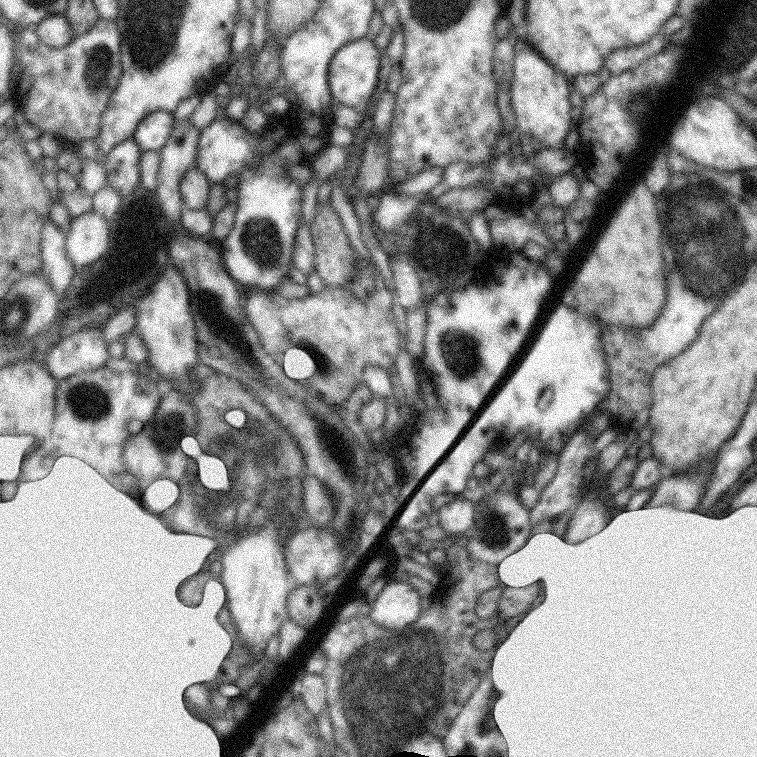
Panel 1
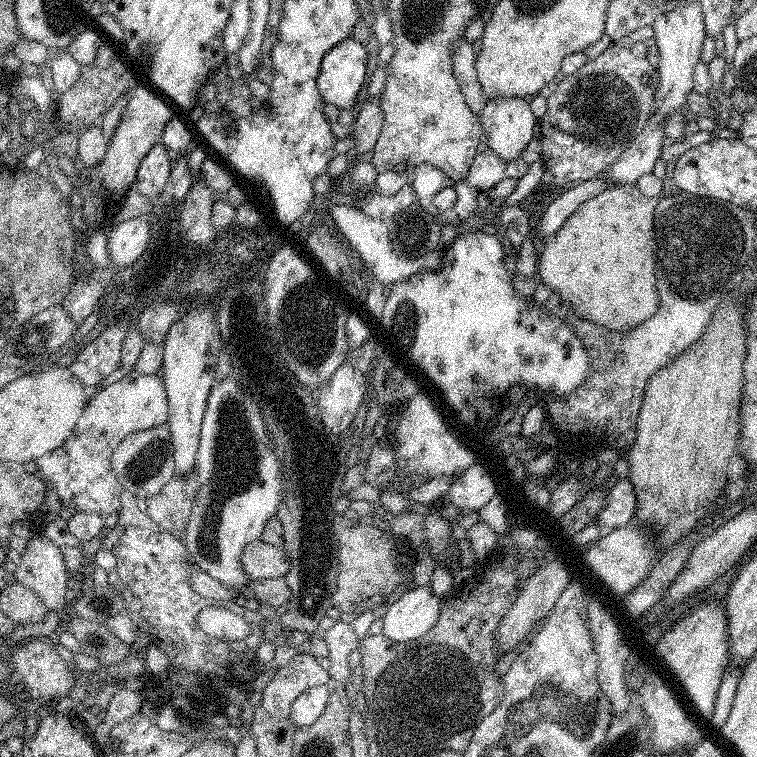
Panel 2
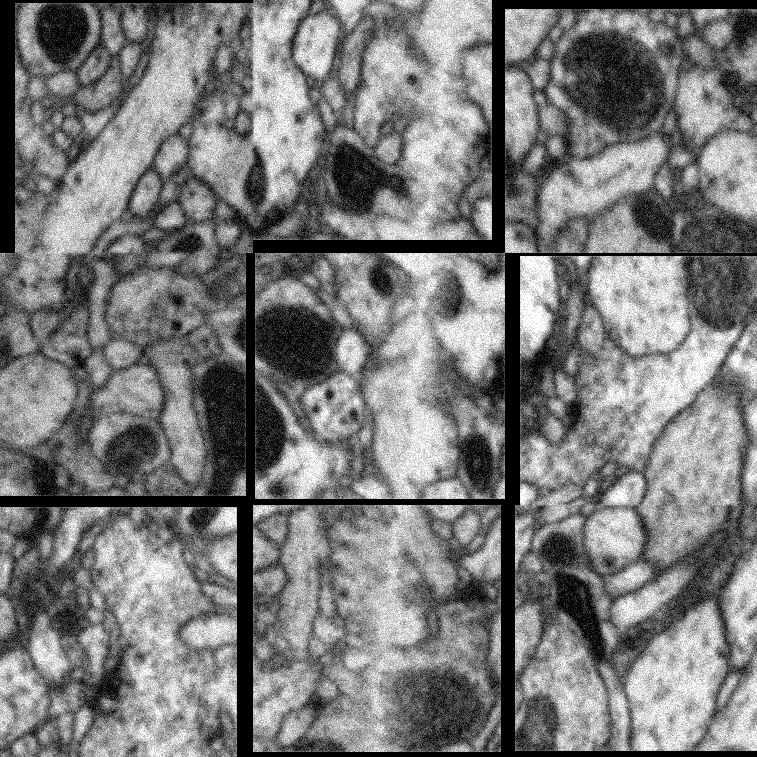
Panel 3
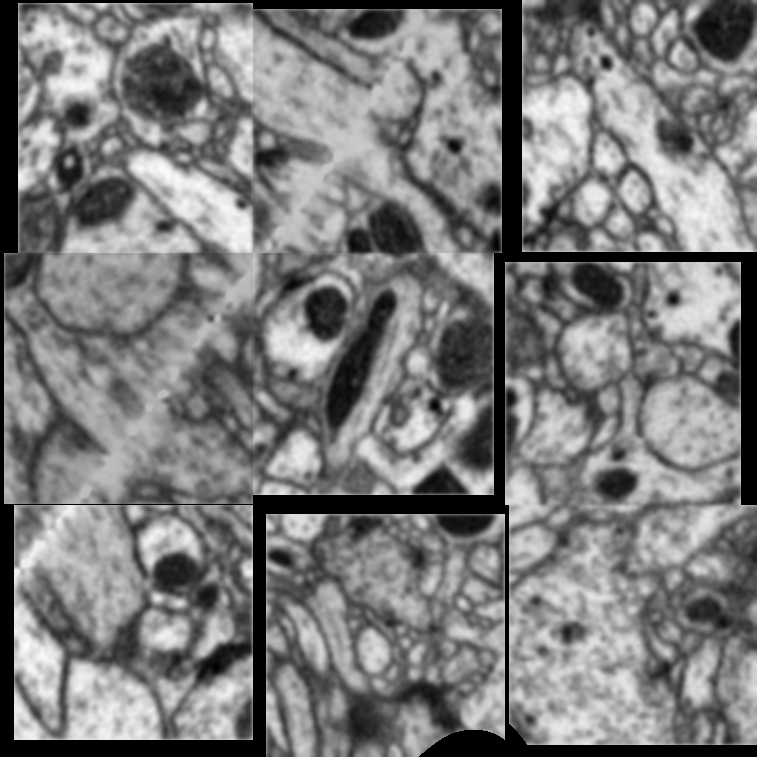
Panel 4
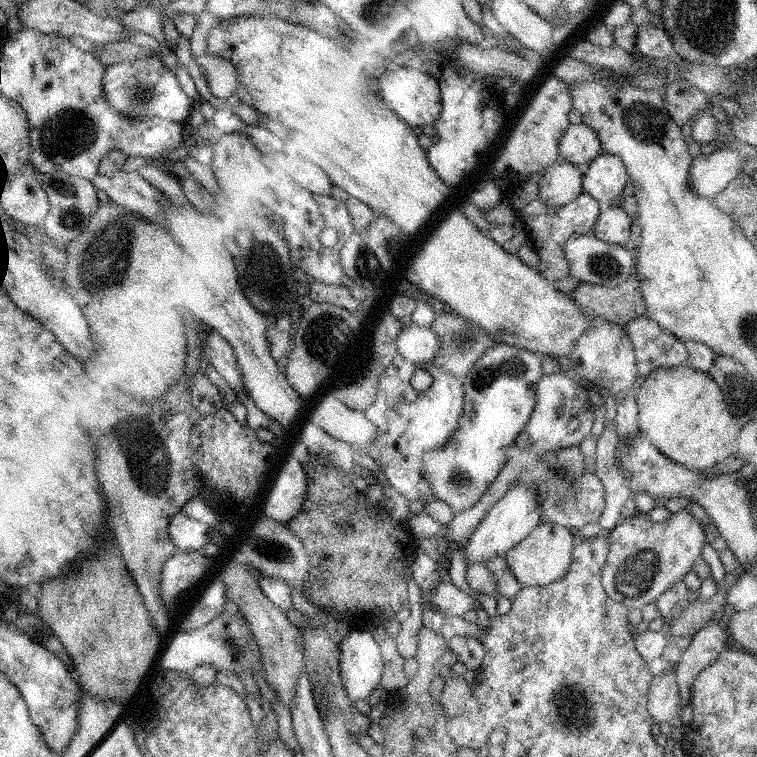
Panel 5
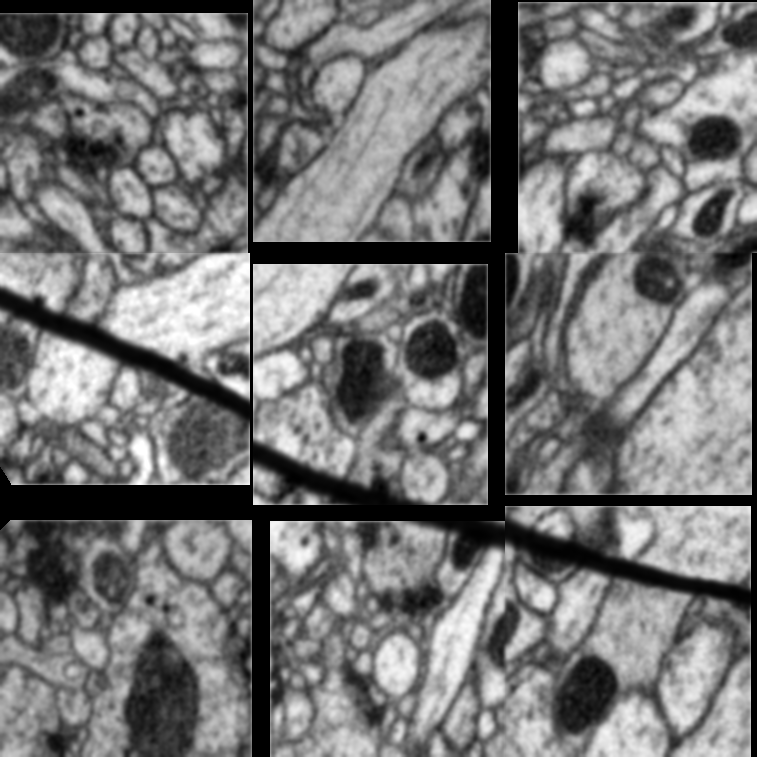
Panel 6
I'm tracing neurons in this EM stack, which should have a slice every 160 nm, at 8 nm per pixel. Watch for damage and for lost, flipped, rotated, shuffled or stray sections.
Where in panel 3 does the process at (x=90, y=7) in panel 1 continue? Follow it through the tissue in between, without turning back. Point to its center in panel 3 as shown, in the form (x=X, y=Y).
(x=106, y=91)

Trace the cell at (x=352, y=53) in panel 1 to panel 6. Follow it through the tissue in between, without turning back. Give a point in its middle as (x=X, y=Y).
(x=336, y=85)

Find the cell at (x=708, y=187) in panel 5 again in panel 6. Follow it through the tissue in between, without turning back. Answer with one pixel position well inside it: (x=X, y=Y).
(x=67, y=211)

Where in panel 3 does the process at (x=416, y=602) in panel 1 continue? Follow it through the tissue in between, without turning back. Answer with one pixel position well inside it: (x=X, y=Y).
(x=404, y=620)

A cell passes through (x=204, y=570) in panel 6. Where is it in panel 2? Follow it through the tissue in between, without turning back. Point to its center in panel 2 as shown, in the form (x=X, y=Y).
(x=265, y=561)

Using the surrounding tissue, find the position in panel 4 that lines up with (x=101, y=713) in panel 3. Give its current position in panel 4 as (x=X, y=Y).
(x=652, y=704)

